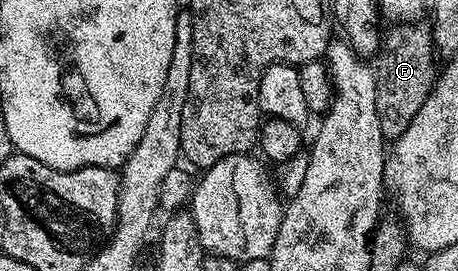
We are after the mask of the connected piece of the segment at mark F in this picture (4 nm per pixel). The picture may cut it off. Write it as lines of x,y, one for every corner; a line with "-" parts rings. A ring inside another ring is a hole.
399,22
392,28
395,29
393,29
388,36
386,33
386,35
382,37
381,47
377,53
377,59
374,61
373,67
375,69
377,118
379,119
379,125
381,126
384,137
386,137
388,141
394,142
401,134
405,134
409,122
413,122
413,118
417,118
417,110
421,110
425,98
431,92
431,86
433,83
433,72
431,76
431,70
435,66
437,49
433,42
433,38
431,37
430,23

